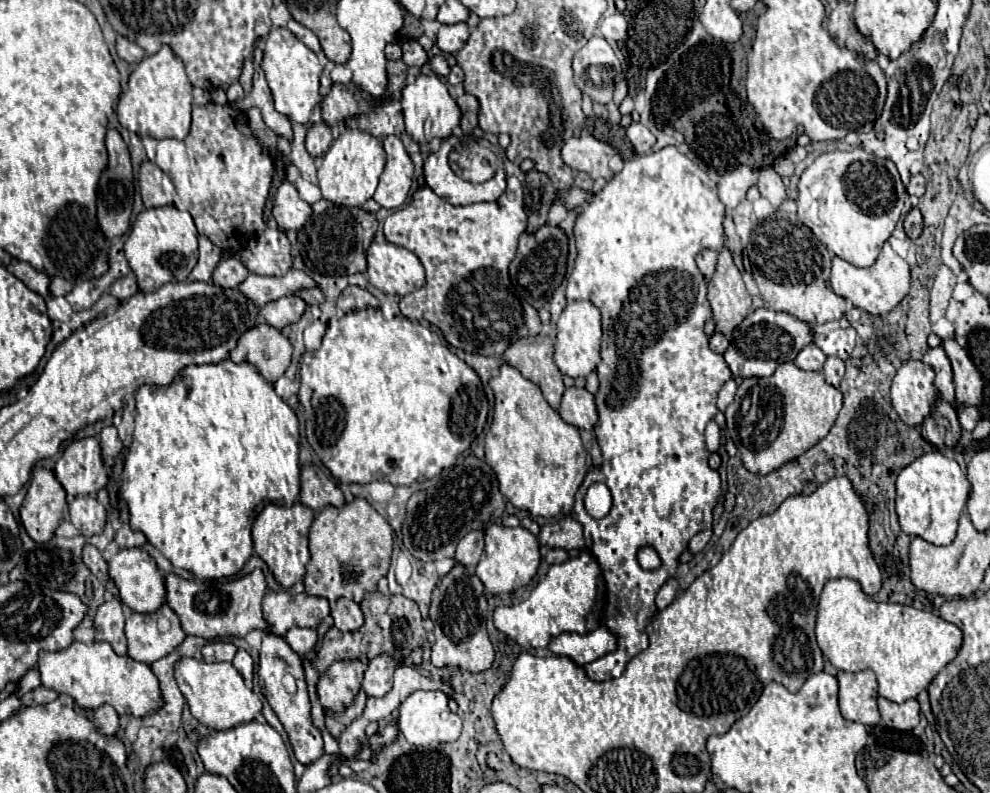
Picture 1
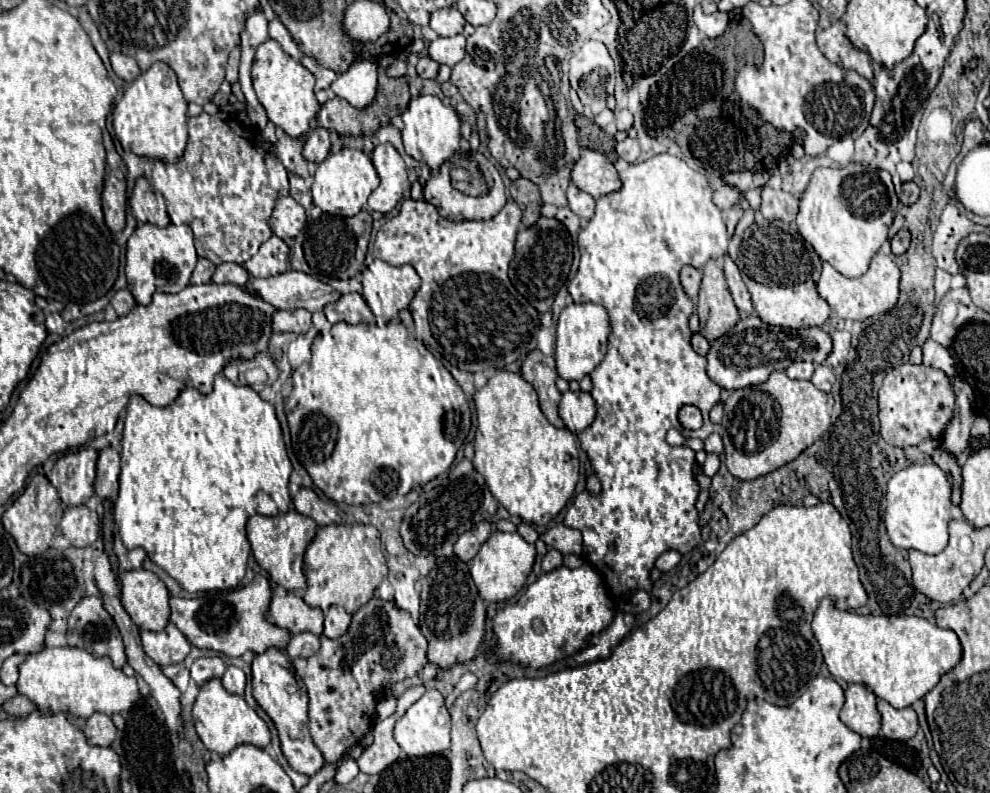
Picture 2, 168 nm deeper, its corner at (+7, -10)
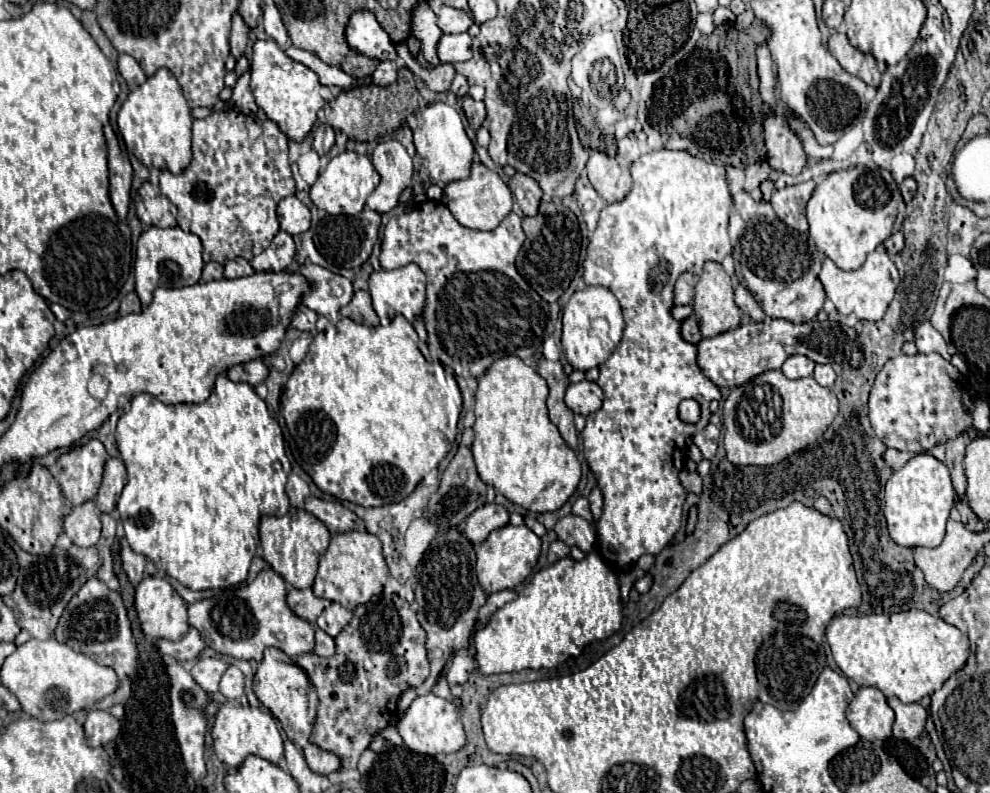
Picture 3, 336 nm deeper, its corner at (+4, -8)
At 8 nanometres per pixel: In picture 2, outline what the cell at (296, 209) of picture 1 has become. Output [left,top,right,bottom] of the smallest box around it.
[150,112,306,266]

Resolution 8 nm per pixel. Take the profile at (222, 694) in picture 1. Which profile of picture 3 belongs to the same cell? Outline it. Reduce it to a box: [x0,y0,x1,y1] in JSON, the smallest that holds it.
[211,702,283,770]

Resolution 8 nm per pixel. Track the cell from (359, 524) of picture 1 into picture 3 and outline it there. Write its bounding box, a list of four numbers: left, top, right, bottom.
[313,532,389,610]

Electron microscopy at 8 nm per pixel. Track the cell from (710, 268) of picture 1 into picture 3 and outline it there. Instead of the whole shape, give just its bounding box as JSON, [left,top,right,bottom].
[675,272,695,304]

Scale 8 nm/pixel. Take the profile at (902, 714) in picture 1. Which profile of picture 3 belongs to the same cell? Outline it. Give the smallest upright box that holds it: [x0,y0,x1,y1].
[889,698,927,742]

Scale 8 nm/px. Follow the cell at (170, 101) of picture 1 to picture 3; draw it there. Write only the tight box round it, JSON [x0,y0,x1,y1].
[119,68,191,174]

